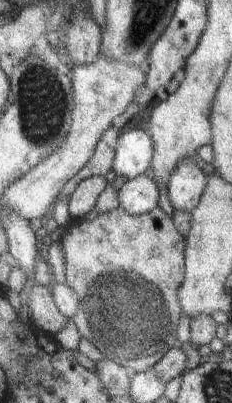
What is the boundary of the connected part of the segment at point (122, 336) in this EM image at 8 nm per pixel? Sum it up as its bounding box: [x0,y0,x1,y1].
[62,207,188,374]

